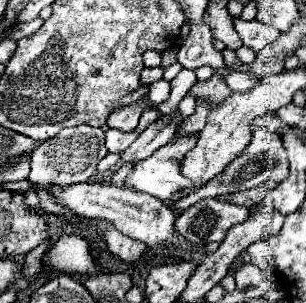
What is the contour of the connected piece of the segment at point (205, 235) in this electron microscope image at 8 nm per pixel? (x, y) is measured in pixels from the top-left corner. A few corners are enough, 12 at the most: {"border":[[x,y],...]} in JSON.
{"border":[[203,199],[175,227],[191,243],[221,243],[249,209]]}

